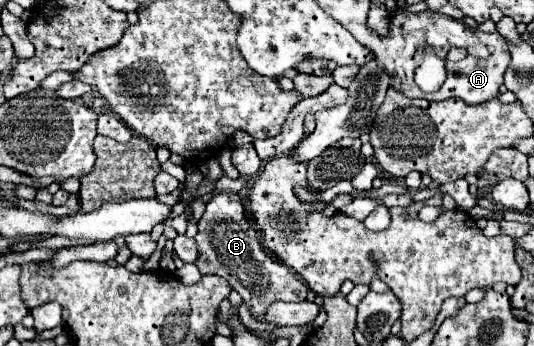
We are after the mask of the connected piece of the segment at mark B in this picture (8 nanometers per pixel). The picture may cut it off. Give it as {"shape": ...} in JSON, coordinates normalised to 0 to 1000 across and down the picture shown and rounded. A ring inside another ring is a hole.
{"shape":[[[414,555],[399,566],[376,636],[369,642],[369,751],[376,798],[418,798],[436,838],[444,838],[470,896],[481,931],[496,931],[496,902],[511,873],[564,873],[575,855],[575,821],[522,746],[500,728],[489,705],[489,688],[474,647],[466,642],[455,595],[459,572],[444,555]]]}

